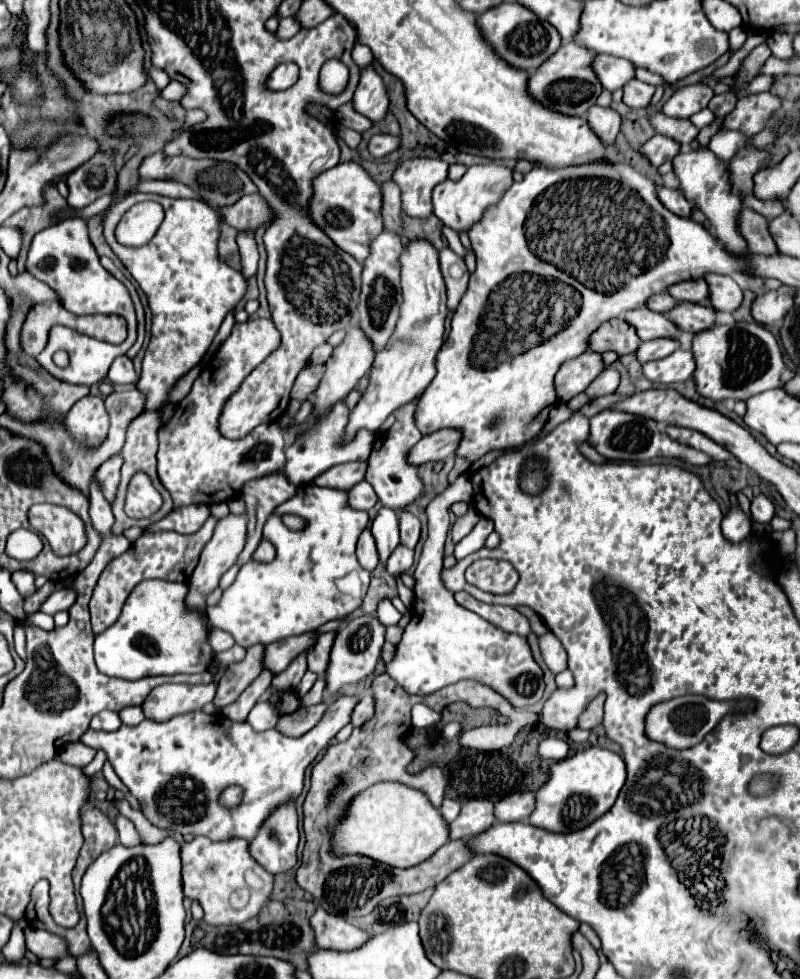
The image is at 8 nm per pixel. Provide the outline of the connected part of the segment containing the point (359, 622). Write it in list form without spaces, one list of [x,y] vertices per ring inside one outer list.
[[[363,614],[355,620],[351,620],[349,624],[345,624],[343,628],[339,628],[333,650],[331,650],[331,660],[329,660],[329,668],[327,668],[327,690],[331,694],[339,692],[345,684],[351,682],[361,682],[365,680],[369,674],[373,674],[375,664],[381,656],[381,648],[385,642],[385,626],[379,622],[379,618]]]

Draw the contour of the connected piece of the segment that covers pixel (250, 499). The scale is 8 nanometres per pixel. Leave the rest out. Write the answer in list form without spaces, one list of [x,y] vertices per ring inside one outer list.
[[[275,472],[275,476],[261,476],[259,480],[251,480],[243,486],[243,500],[247,504],[247,542],[237,558],[237,566],[243,566],[251,560],[251,554],[261,542],[261,530],[267,522],[271,510],[275,510],[279,504],[287,502],[291,496],[295,496],[297,486],[293,486],[283,472]]]

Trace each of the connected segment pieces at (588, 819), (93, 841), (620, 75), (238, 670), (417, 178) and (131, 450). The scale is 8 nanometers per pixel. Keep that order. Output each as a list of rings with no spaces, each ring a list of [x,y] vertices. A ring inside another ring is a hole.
[[[587,748],[571,758],[551,764],[549,780],[535,790],[535,810],[529,824],[547,832],[577,832],[601,818],[617,800],[627,770],[619,754],[605,748]]]
[[[87,800],[87,804],[83,804],[83,812],[81,812],[81,832],[83,832],[83,854],[79,854],[77,866],[73,870],[73,882],[75,882],[75,894],[77,894],[77,902],[79,902],[79,910],[83,912],[83,904],[81,904],[81,896],[79,896],[79,886],[81,886],[81,878],[87,870],[87,866],[105,850],[113,848],[117,842],[117,830],[113,826],[113,822],[91,802]]]
[[[595,54],[593,60],[595,76],[599,76],[599,82],[603,84],[605,90],[617,90],[627,84],[635,76],[635,66],[629,60],[617,58],[617,56],[607,56],[607,54]]]
[[[261,644],[247,648],[245,660],[231,664],[223,672],[223,676],[217,684],[217,694],[215,694],[215,702],[213,702],[213,706],[217,710],[221,710],[227,704],[233,704],[239,698],[239,694],[247,688],[247,684],[251,684],[255,680],[255,676],[261,674],[261,670],[263,670],[263,666],[261,666],[263,664],[261,662],[263,660],[263,648],[265,646],[261,646]]]
[[[431,158],[399,162],[393,172],[393,182],[401,188],[401,208],[405,216],[429,218],[433,212],[431,192],[447,178],[447,168],[447,162]]]
[[[144,411],[131,422],[127,429],[125,444],[121,450],[124,458],[124,463],[121,468],[121,479],[118,485],[117,498],[115,498],[115,504],[113,504],[113,514],[115,514],[115,524],[113,524],[113,532],[115,532],[115,534],[121,534],[121,532],[123,532],[125,528],[131,528],[131,526],[147,528],[149,524],[155,524],[157,520],[165,518],[165,516],[167,516],[167,514],[171,512],[171,508],[173,508],[173,500],[171,500],[169,492],[163,487],[157,475],[156,454],[159,448],[158,430],[160,428],[160,425],[161,418],[158,418],[158,412]],[[138,471],[146,472],[152,479],[154,487],[161,493],[161,496],[163,496],[163,506],[161,506],[161,508],[159,508],[159,510],[157,510],[157,512],[155,512],[155,514],[153,514],[151,518],[141,518],[141,520],[129,518],[129,516],[125,514],[125,510],[123,510],[123,504],[125,504],[128,484],[134,474]]]

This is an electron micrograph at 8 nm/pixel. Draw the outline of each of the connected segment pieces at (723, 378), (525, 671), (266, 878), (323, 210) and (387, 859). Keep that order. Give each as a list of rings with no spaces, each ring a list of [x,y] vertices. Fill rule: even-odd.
[[[735,322],[735,324],[715,324],[707,332],[697,332],[693,336],[691,352],[695,356],[695,384],[699,394],[711,400],[747,400],[769,388],[781,388],[779,380],[783,364],[783,352],[777,338],[767,332],[757,322]]]
[[[461,474],[445,492],[437,494],[427,506],[427,540],[419,556],[415,578],[415,602],[411,606],[411,622],[407,624],[401,642],[397,644],[395,658],[385,664],[385,672],[409,694],[429,696],[459,680],[477,680],[487,684],[515,708],[537,704],[543,696],[543,672],[531,656],[529,644],[523,636],[509,634],[495,628],[475,612],[459,606],[441,582],[443,544],[449,530],[449,506],[455,502],[471,502],[473,486],[469,474]]]
[[[173,834],[177,840],[181,840],[181,858],[183,858],[183,892],[185,898],[189,900],[197,900],[205,912],[203,922],[205,924],[213,924],[213,926],[221,926],[221,924],[243,924],[249,918],[257,916],[259,910],[263,908],[263,904],[269,900],[271,892],[273,892],[273,874],[269,874],[263,866],[259,866],[255,862],[255,858],[249,854],[249,842],[243,838],[233,838],[227,842],[213,842],[205,836],[197,836],[191,842],[183,842],[181,836]],[[239,890],[249,890],[249,898],[245,900],[245,904],[237,906],[233,902],[235,892]]]
[[[341,162],[335,168],[321,172],[313,180],[313,188],[315,194],[309,204],[311,220],[315,220],[343,252],[351,254],[357,262],[363,262],[371,240],[383,232],[379,184],[373,182],[373,178],[357,162]]]
[[[379,782],[351,800],[347,816],[331,830],[331,852],[335,856],[361,854],[393,868],[409,868],[427,860],[447,840],[447,822],[423,792],[399,782]]]

